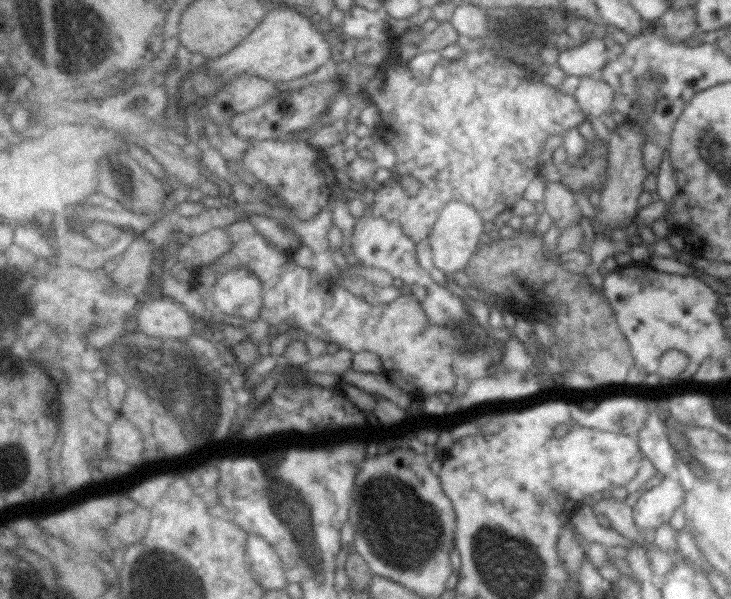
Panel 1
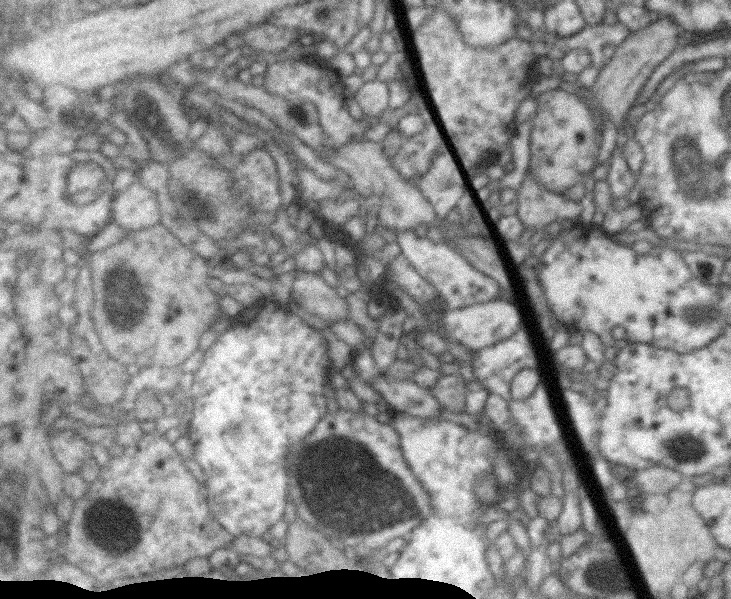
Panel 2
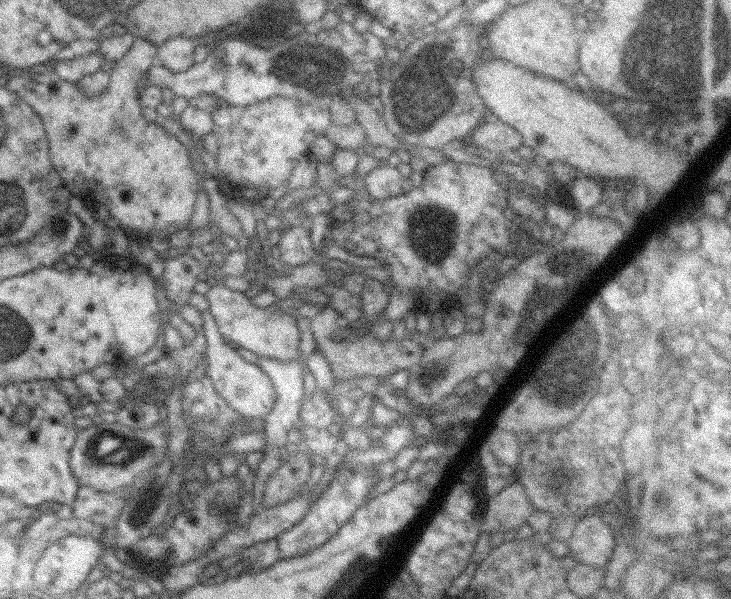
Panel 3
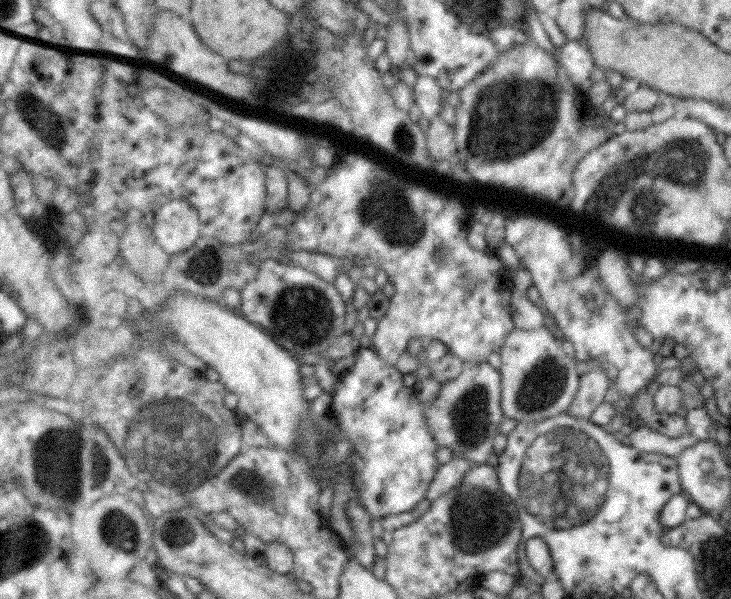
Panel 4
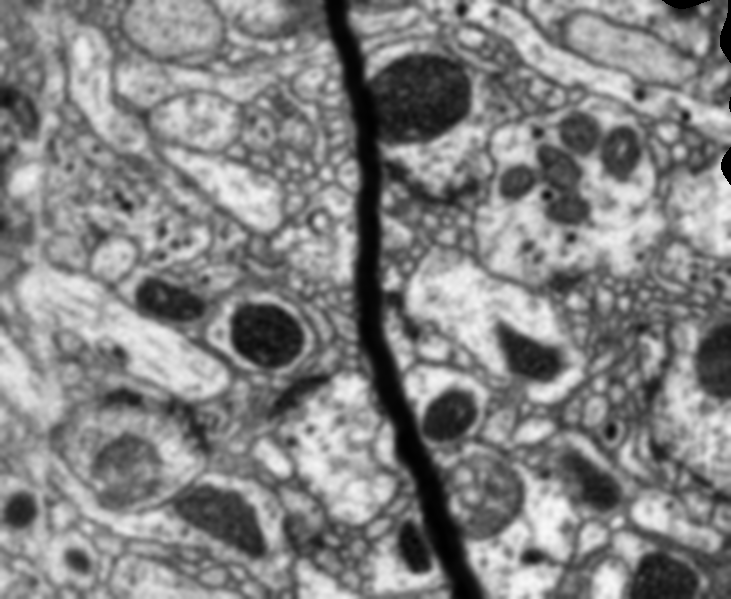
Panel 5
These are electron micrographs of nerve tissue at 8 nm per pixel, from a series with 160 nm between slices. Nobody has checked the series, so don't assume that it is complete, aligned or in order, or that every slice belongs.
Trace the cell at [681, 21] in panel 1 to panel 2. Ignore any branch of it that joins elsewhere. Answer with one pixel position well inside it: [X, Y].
[617, 90]

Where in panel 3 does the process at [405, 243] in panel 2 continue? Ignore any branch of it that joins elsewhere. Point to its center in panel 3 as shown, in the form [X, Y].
[287, 378]

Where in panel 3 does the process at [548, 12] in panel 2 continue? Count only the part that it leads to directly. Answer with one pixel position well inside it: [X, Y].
[175, 54]

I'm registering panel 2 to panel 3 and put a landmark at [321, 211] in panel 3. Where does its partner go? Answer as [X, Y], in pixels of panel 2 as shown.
[425, 140]

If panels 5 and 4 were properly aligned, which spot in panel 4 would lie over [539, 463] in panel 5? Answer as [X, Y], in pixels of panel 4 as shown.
[618, 451]

